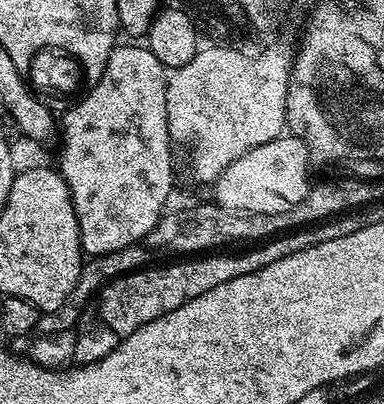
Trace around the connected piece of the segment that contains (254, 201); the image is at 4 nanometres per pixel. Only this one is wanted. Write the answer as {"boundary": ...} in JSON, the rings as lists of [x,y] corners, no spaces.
{"boundary":[[[282,136],[259,148],[251,148],[239,160],[235,160],[217,177],[216,205],[246,214],[282,214],[299,204],[309,194],[309,149],[303,140],[292,136]]]}

